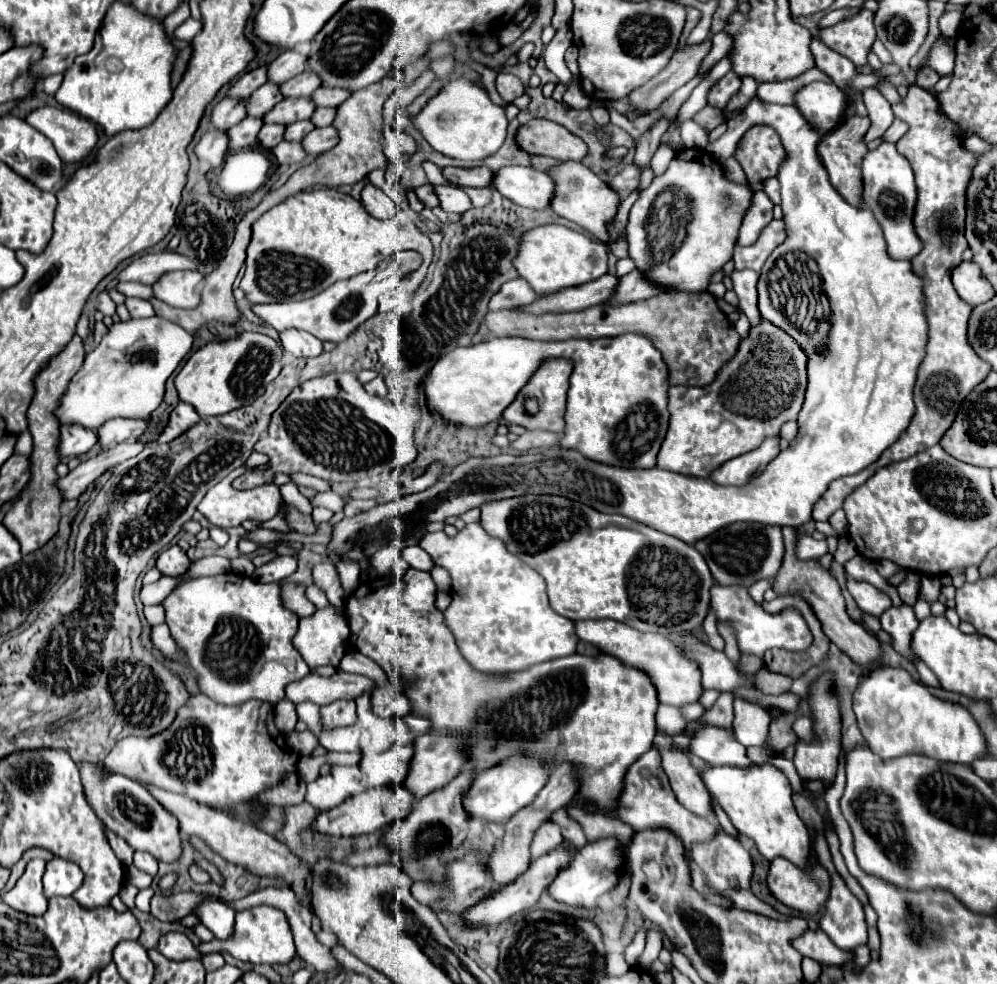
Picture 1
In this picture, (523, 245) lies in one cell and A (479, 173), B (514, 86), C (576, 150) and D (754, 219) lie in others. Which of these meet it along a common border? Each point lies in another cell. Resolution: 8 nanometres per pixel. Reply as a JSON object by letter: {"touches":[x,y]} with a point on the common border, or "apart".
{"A":"apart","B":"apart","C":"apart","D":"apart"}

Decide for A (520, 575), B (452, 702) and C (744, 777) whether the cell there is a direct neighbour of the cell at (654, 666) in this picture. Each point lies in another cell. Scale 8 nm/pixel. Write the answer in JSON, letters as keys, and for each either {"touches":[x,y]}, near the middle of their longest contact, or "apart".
{"A":{"touches":[576,633]},"B":{"touches":[637,669]},"C":"apart"}

